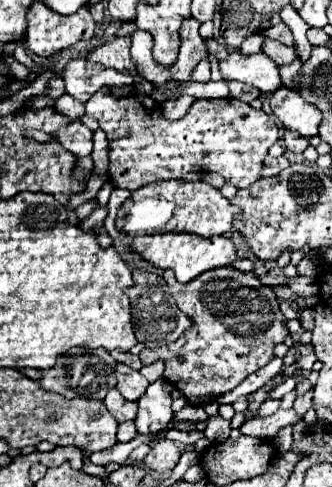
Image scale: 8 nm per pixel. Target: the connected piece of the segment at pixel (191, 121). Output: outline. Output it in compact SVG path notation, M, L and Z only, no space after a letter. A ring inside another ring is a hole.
M100 89L86 103L86 115L96 117L108 137L112 183L130 191L152 181L180 179L190 171L216 171L234 187L244 189L260 179L264 157L280 139L276 123L264 111L236 99L198 99L182 119L168 121L148 95L116 99L108 89Z

